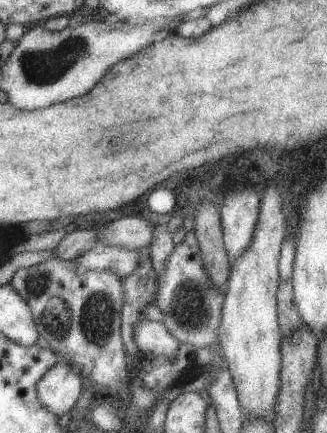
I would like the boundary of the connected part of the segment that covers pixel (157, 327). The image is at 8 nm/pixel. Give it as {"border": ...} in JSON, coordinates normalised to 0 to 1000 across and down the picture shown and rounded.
{"border":[[[440,737],[419,744],[407,758],[413,797],[456,829],[477,824],[523,829],[541,815],[550,792],[489,744]]]}

